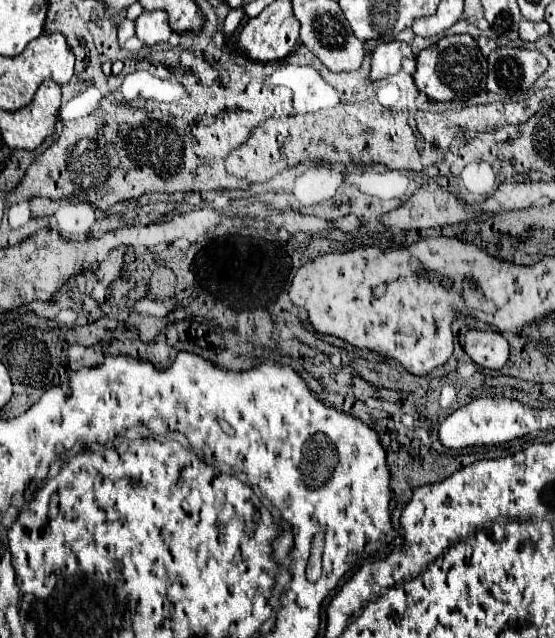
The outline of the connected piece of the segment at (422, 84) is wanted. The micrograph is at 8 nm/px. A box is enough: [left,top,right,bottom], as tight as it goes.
[414,35,488,101]

